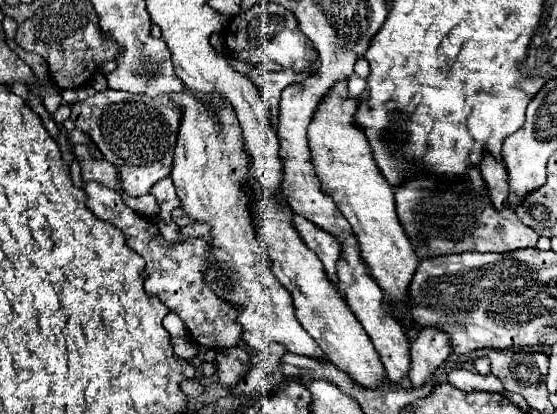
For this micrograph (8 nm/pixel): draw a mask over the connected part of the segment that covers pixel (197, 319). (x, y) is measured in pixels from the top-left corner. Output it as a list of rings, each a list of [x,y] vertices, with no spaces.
[[[85,182],[83,190],[87,194],[87,202],[85,202],[87,208],[99,220],[105,220],[111,226],[119,228],[125,236],[127,246],[139,252],[139,256],[143,256],[145,270],[149,274],[145,282],[147,296],[159,298],[171,312],[179,314],[193,342],[205,348],[227,348],[227,346],[235,346],[241,340],[241,328],[235,322],[237,308],[231,308],[231,304],[211,294],[211,288],[207,288],[203,280],[203,260],[207,260],[207,240],[193,238],[185,242],[167,242],[159,234],[153,222],[141,218],[139,214],[135,214],[131,208],[123,204],[119,192],[99,182]]]

